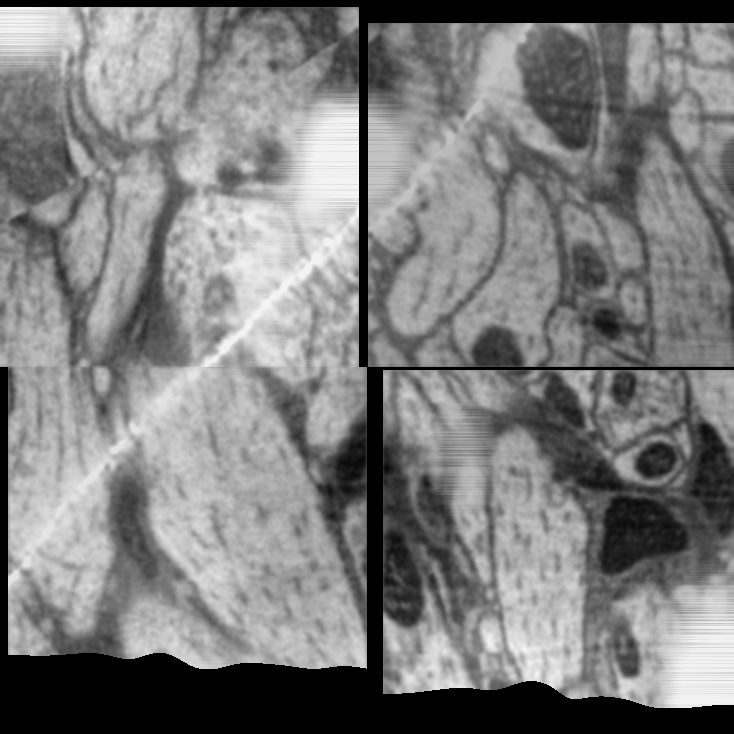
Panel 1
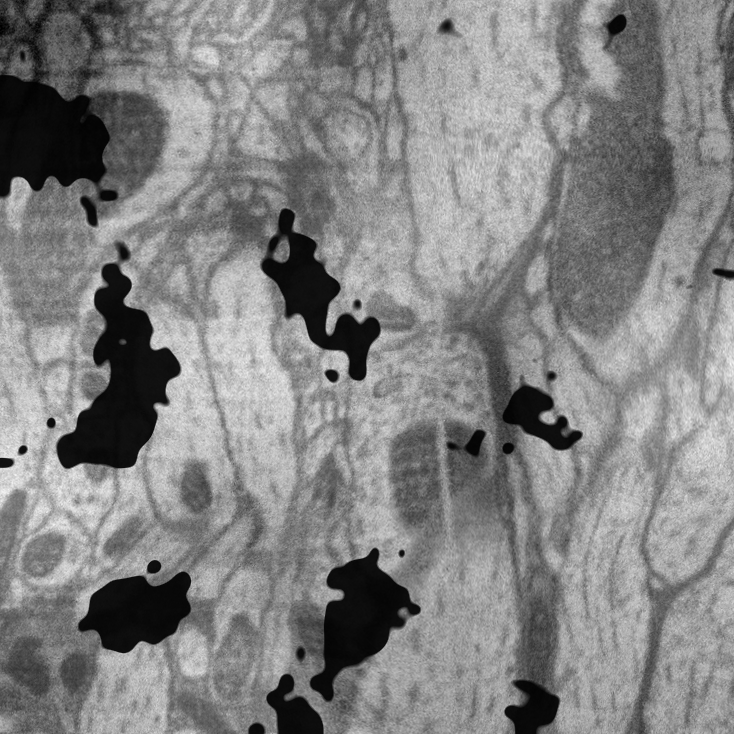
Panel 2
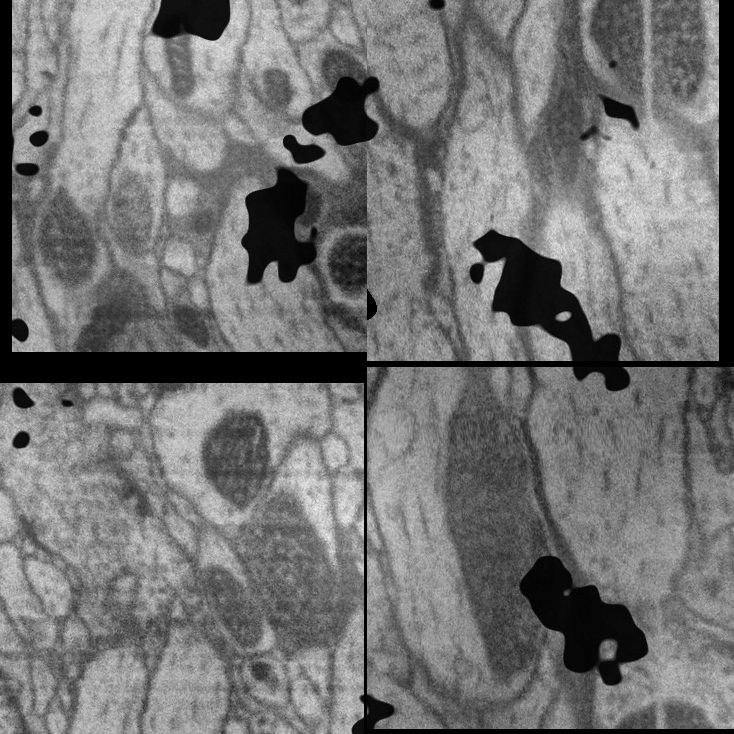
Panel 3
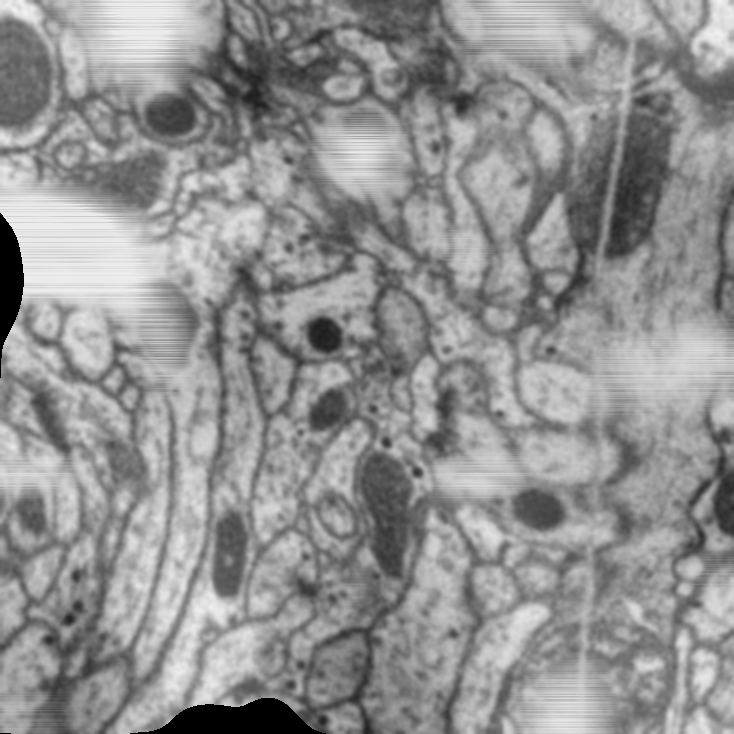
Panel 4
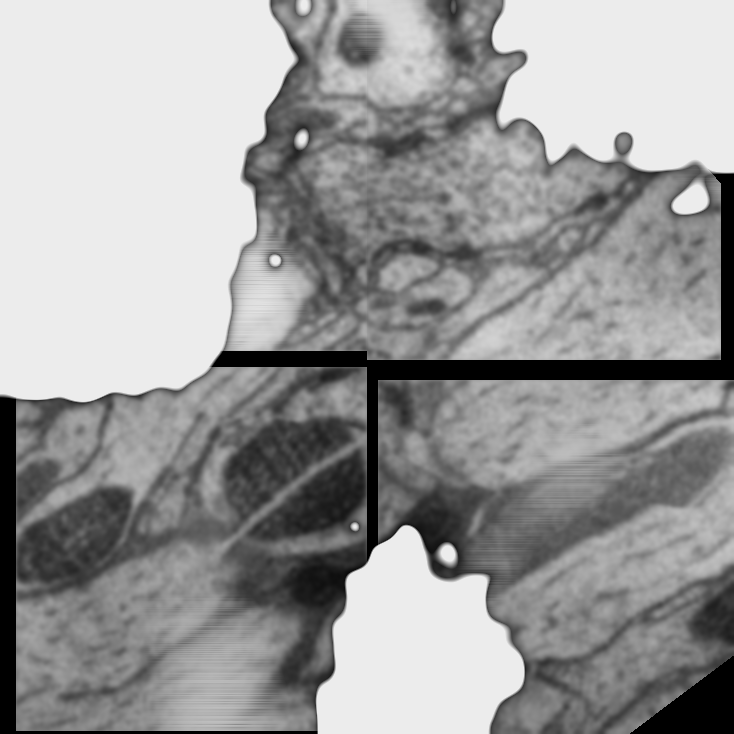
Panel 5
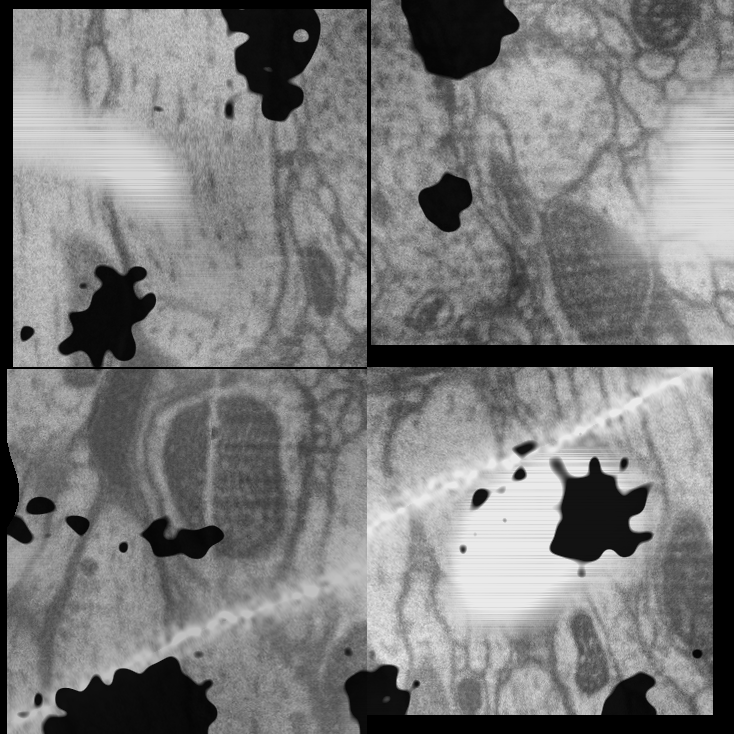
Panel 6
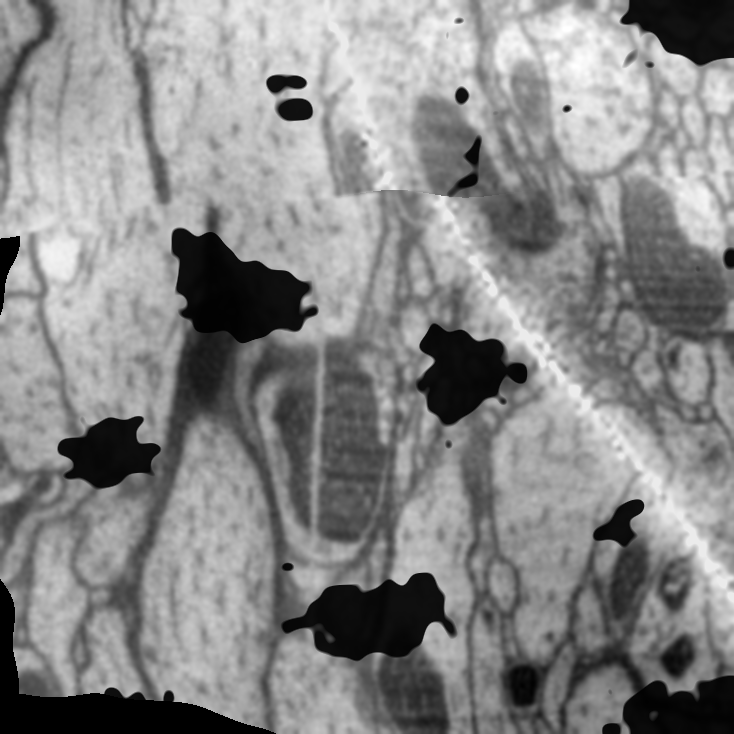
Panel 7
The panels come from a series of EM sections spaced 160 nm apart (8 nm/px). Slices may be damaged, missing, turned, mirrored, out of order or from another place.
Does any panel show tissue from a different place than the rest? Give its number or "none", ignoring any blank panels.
4

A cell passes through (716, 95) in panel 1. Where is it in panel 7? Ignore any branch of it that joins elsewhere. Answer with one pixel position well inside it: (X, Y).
(675, 62)

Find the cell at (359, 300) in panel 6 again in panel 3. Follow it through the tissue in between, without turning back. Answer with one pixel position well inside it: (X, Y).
(53, 586)

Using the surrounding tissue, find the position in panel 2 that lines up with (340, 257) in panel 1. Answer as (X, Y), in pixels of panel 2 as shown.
(319, 404)

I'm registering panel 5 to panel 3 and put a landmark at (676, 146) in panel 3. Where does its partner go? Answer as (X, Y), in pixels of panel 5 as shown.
(214, 521)

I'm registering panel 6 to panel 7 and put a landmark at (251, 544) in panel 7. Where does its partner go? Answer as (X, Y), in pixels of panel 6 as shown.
(147, 584)

